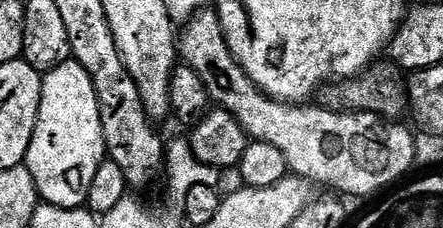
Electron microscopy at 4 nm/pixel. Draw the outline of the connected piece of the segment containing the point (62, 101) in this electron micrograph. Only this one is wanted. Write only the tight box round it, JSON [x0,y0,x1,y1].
[26,62,103,210]

